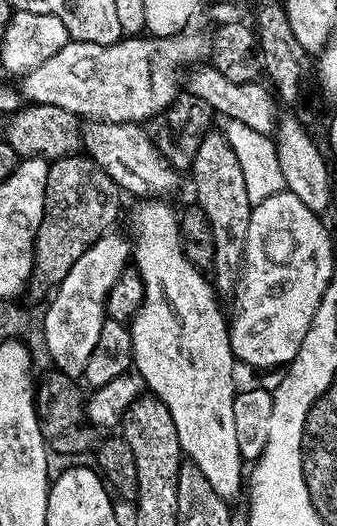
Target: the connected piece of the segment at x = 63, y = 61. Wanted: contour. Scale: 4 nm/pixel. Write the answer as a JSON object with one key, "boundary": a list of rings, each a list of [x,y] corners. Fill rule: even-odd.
{"boundary":[[[192,17],[177,34],[158,37],[154,35],[129,35],[115,44],[101,45],[86,41],[70,40],[55,55],[39,67],[22,76],[19,92],[30,104],[45,104],[62,107],[85,119],[104,122],[143,123],[159,113],[164,114],[178,98],[181,79],[178,75],[183,63],[195,65],[204,62],[213,48],[210,26],[201,26],[201,17]]]}

